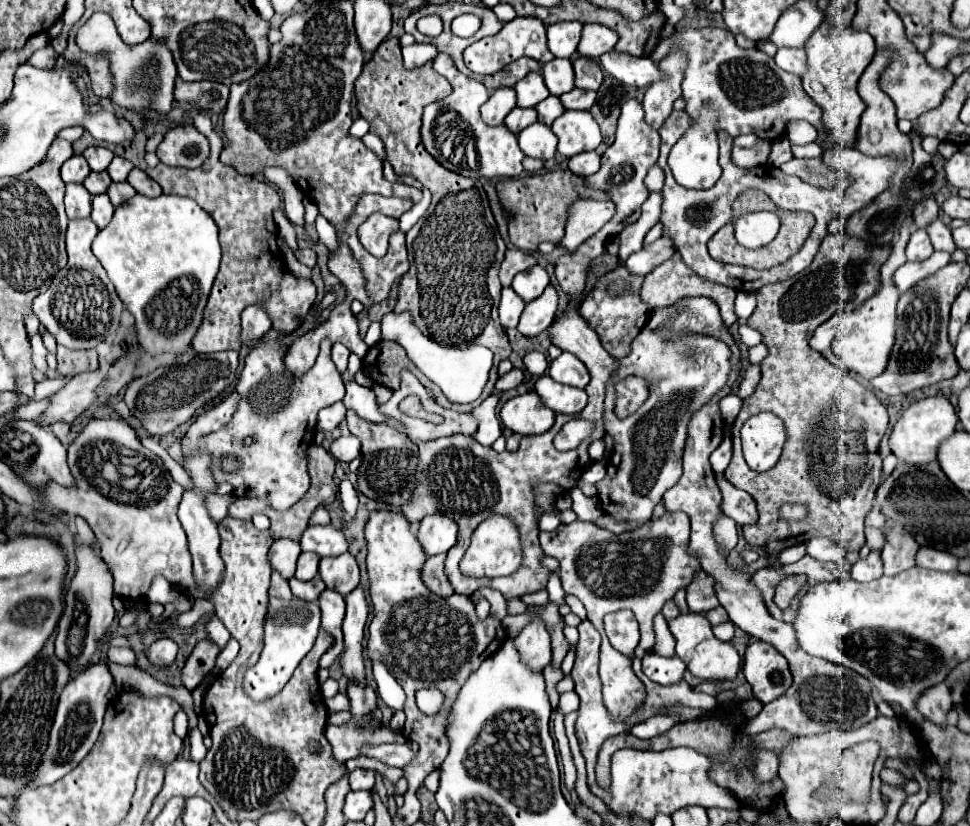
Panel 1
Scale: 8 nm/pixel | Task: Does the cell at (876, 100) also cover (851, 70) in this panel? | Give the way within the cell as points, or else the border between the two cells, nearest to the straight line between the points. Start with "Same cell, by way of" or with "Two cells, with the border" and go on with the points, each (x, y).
Two cells, with the border (855, 146), (861, 116), (863, 116), (867, 107), (864, 100), (860, 97), (857, 84), (860, 77), (864, 74), (866, 67), (872, 62), (877, 50)

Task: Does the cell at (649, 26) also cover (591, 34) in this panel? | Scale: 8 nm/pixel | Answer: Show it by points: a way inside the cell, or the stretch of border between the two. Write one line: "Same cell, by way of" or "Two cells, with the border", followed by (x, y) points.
Two cells, with the border (583, 25), (600, 24), (609, 27), (610, 29), (612, 29), (612, 31), (615, 31), (618, 34), (619, 40), (614, 50)

